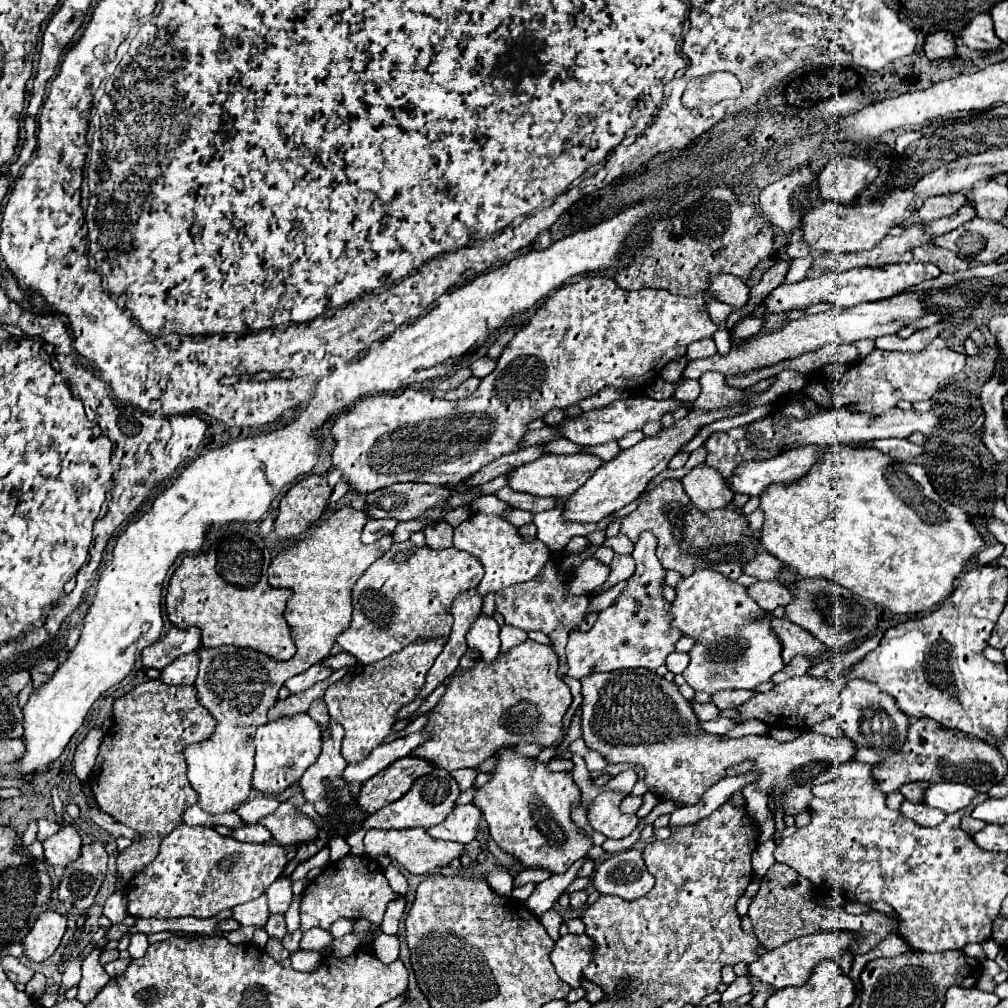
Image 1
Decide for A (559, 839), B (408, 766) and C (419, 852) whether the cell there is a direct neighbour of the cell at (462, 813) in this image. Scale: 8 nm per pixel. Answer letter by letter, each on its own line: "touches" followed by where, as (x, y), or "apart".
A: touches (479, 808)
B: apart
C: touches (444, 839)

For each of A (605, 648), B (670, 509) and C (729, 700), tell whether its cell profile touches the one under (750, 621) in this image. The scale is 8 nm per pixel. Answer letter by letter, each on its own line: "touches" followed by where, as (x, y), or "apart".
A: touches (671, 621)
B: touches (711, 569)
C: touches (733, 689)

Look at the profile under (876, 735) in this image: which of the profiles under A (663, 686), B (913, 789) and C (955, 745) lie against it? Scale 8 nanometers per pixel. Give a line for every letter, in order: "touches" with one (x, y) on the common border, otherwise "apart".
A: touches (851, 740)
B: apart
C: touches (906, 739)

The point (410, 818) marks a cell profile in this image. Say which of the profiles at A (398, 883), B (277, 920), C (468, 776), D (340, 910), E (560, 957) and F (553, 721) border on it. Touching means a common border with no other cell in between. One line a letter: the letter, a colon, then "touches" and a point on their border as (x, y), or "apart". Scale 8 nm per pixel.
A: apart
B: apart
C: touches (455, 781)
D: touches (356, 855)
E: apart
F: touches (444, 769)

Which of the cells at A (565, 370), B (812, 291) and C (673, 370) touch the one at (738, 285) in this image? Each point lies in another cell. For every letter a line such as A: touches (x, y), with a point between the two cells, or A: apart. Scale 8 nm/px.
A: touches (714, 293)
B: apart
C: apart

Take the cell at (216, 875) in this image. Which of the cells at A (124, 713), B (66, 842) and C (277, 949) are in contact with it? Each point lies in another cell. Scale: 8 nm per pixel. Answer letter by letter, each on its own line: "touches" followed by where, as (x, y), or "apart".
A: touches (158, 852)
B: apart
C: apart

